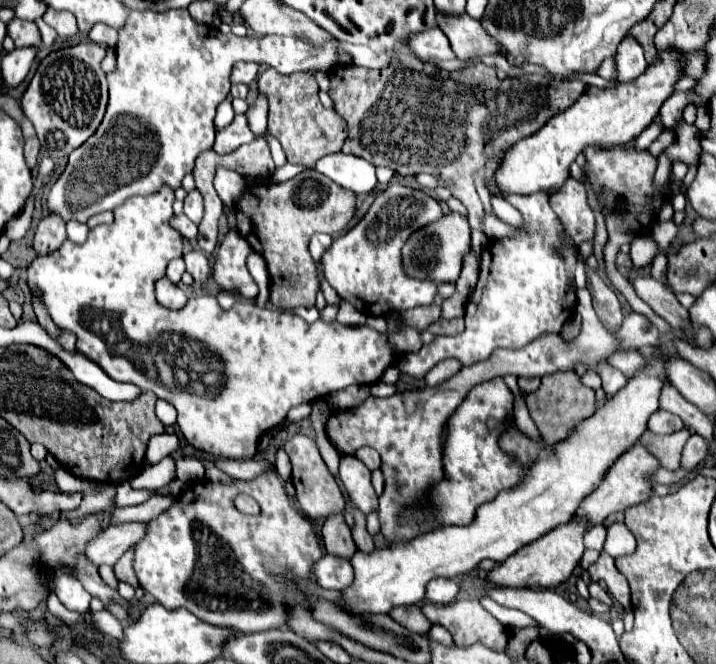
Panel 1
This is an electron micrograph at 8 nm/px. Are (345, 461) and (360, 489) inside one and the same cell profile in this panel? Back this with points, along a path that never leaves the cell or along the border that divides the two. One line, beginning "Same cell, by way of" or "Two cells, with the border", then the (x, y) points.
Same cell, by way of (354, 474)

